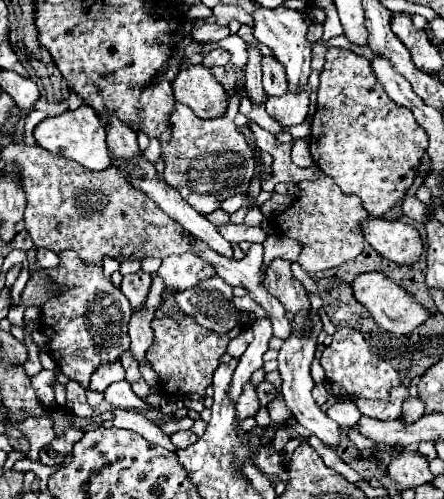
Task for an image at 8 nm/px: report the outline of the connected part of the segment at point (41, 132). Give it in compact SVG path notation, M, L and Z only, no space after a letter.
M81 105L75 111L65 111L61 115L47 117L45 121L41 121L35 127L33 135L37 139L37 145L41 145L43 149L53 151L53 153L61 153L63 157L67 157L71 161L77 161L79 165L83 165L91 171L103 171L103 169L111 167L111 163L113 163L111 155L109 155L109 149L107 149L107 143L105 143L103 123L97 117L95 109L89 107L89 105Z

